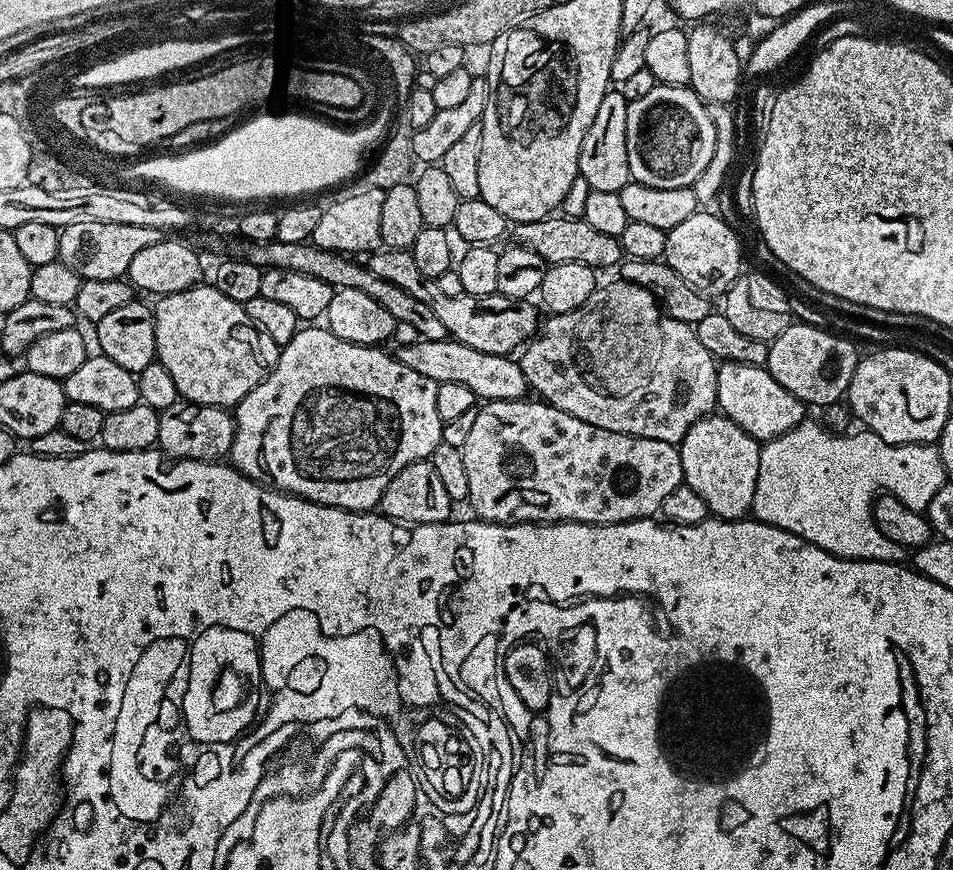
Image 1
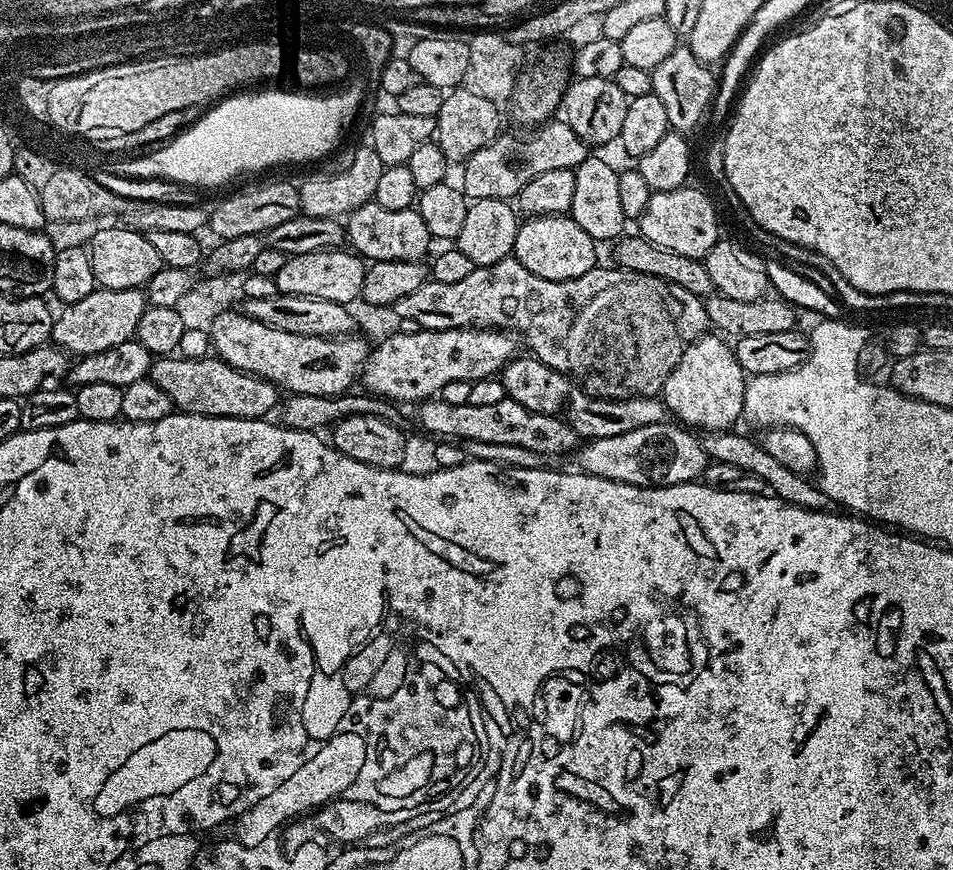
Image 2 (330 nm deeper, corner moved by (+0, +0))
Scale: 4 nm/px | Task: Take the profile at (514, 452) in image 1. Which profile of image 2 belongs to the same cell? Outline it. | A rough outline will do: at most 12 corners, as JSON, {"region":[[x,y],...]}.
{"region":[[439,398],[415,409],[428,432],[512,443],[541,457],[571,453],[576,431],[505,399]]}

